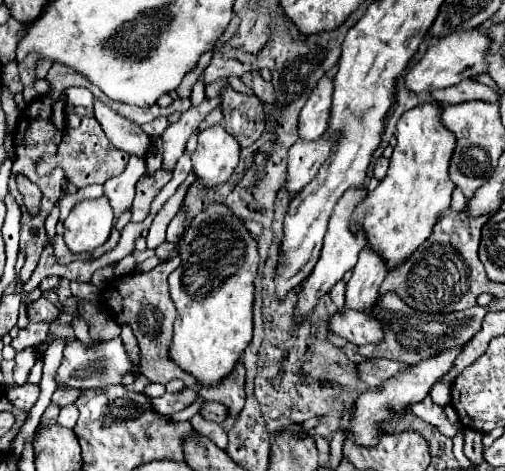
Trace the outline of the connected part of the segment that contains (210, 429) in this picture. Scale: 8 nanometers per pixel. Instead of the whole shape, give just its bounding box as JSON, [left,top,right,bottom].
[190,415,228,451]

